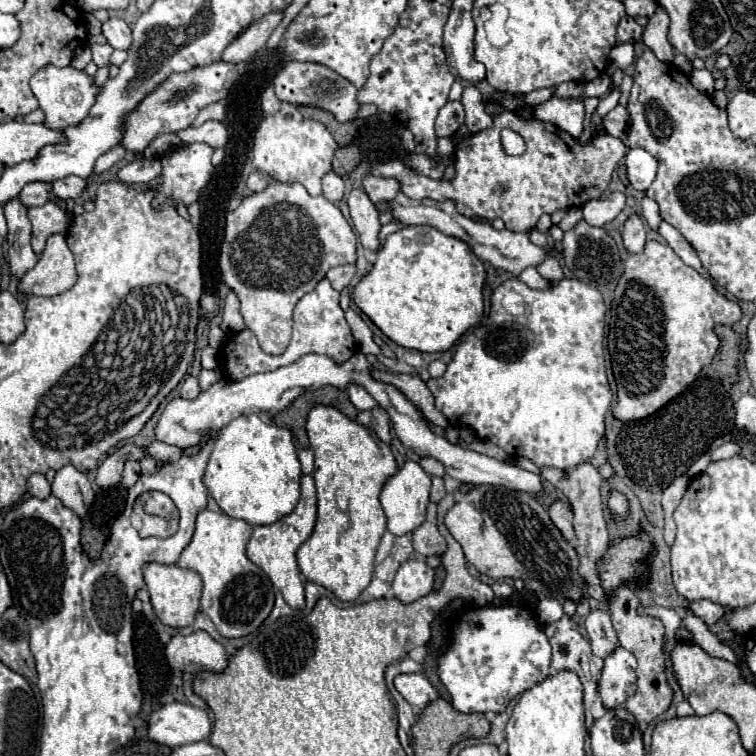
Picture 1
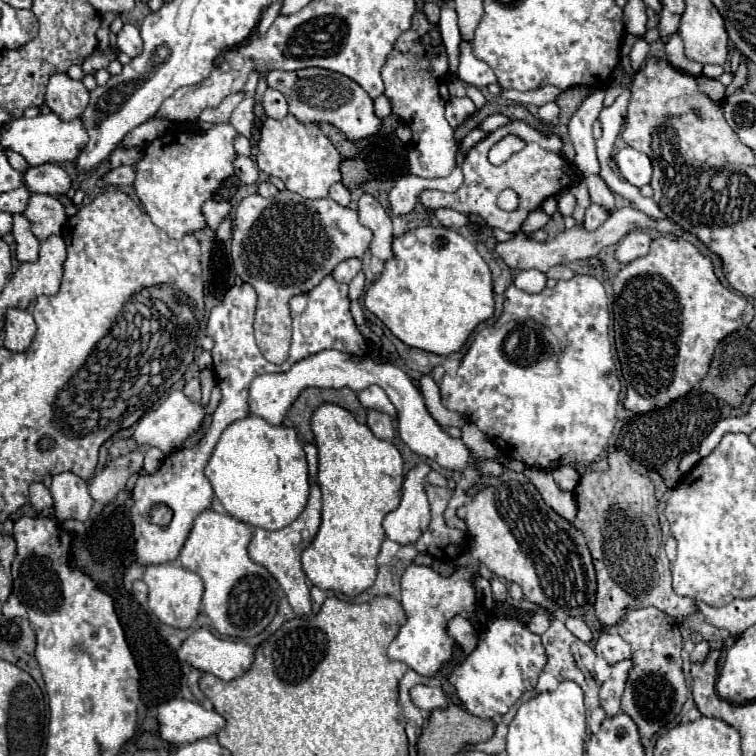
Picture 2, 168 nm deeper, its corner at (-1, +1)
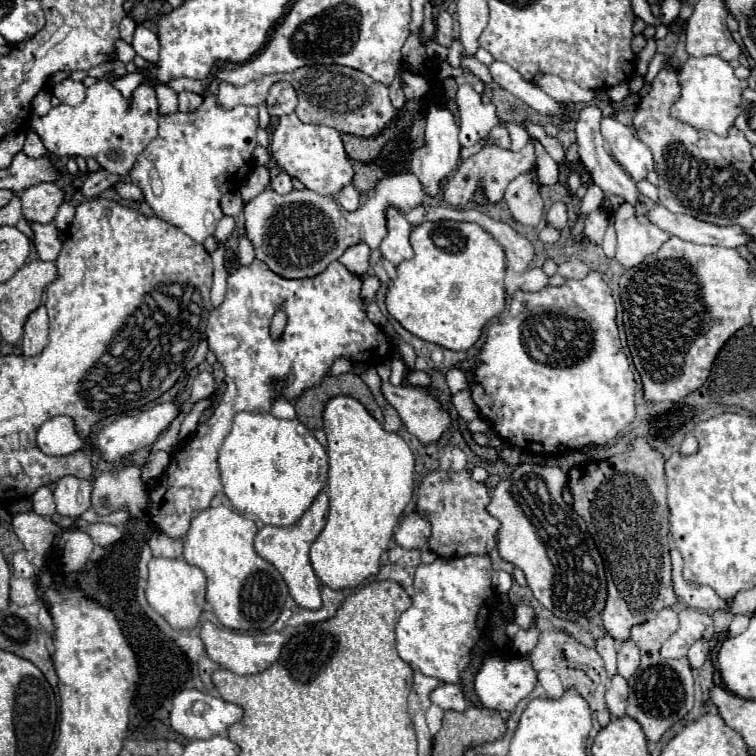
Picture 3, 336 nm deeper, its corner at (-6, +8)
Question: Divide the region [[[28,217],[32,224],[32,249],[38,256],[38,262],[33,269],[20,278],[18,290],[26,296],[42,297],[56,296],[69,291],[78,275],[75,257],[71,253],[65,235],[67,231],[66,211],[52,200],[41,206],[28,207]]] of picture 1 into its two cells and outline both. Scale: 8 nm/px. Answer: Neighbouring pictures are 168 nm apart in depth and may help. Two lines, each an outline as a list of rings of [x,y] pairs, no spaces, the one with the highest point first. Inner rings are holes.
[[[53,200],[41,206],[28,207],[28,217],[32,224],[31,244],[36,256],[43,252],[49,236],[67,231],[66,211]]]
[[[65,232],[53,233],[46,240],[45,248],[41,255],[38,256],[35,267],[20,278],[18,290],[26,296],[56,296],[69,291],[75,284],[77,276],[75,257],[67,244]]]

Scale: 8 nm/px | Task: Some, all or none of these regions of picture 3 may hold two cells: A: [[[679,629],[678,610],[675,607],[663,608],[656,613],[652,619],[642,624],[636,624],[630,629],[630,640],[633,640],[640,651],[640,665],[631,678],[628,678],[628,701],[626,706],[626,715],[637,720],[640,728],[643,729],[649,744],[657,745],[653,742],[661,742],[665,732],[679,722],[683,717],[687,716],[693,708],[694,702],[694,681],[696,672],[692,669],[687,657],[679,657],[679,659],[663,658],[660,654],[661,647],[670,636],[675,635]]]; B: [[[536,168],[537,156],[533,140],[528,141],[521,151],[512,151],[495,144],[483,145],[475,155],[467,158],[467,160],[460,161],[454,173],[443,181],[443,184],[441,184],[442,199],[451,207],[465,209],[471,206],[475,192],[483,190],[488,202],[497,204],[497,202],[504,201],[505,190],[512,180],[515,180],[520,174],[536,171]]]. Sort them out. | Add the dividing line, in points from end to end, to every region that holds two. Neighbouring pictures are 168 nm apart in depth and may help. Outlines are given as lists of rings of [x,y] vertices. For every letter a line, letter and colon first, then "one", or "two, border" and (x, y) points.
A: one
B: one

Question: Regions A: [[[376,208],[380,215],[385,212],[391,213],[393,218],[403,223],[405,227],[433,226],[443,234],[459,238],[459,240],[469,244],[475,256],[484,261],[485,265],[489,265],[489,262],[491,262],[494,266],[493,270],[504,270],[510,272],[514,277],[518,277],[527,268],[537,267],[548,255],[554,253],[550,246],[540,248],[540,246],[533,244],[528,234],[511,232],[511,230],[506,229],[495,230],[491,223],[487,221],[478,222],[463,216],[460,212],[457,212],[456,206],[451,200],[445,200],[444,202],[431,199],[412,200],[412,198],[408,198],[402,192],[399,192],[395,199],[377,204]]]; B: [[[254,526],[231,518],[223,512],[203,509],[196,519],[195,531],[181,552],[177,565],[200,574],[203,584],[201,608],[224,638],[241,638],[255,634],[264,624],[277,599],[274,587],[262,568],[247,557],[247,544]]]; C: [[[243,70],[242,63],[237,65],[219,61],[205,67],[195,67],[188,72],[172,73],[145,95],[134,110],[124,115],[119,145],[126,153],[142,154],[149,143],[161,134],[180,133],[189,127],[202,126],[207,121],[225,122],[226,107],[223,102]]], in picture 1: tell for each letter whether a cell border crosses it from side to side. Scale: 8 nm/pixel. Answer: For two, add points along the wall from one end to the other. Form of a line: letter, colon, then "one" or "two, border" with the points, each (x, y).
A: one
B: one
C: two, border (222, 102), (218, 101), (205, 105), (196, 114), (190, 123), (191, 126)

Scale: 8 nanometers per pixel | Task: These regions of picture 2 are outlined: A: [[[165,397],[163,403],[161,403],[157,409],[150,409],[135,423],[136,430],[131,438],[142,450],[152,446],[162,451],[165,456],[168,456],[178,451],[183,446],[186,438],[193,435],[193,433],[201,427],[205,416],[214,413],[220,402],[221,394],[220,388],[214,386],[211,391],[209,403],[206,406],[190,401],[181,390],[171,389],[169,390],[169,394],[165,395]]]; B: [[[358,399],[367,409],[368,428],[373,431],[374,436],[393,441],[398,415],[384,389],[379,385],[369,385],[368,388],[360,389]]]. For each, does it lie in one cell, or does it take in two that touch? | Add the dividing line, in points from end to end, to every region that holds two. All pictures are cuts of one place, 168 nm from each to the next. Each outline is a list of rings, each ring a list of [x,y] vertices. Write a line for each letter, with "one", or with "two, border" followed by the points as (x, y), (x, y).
A: one
B: two, border (367, 410), (373, 408), (385, 412), (395, 421)

